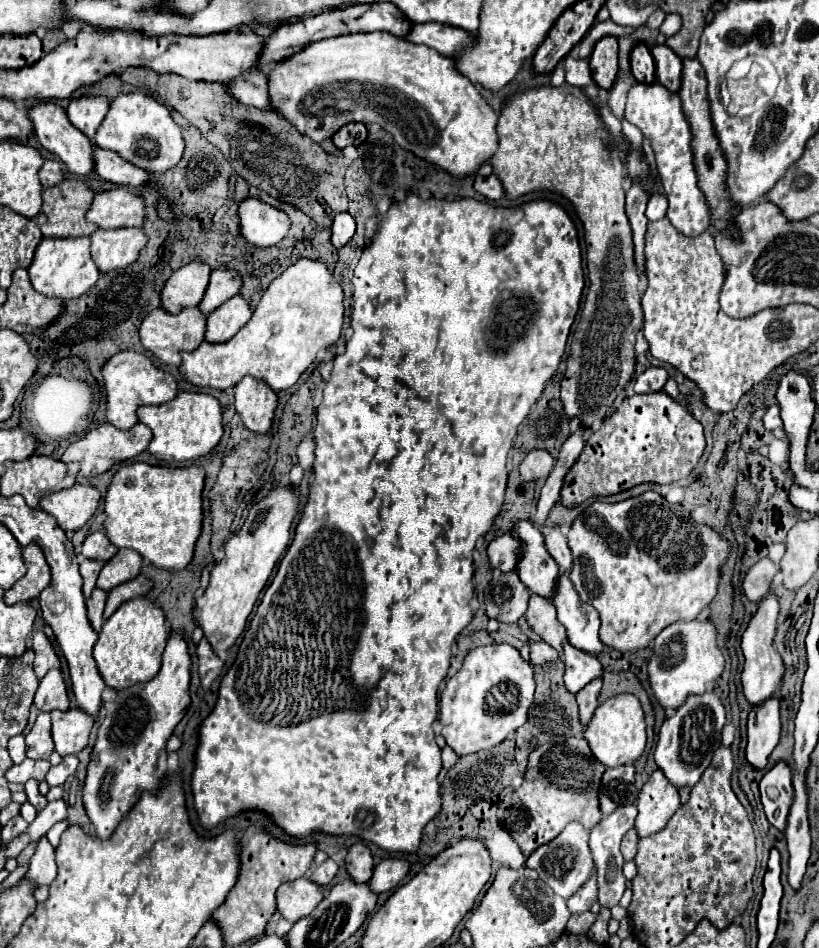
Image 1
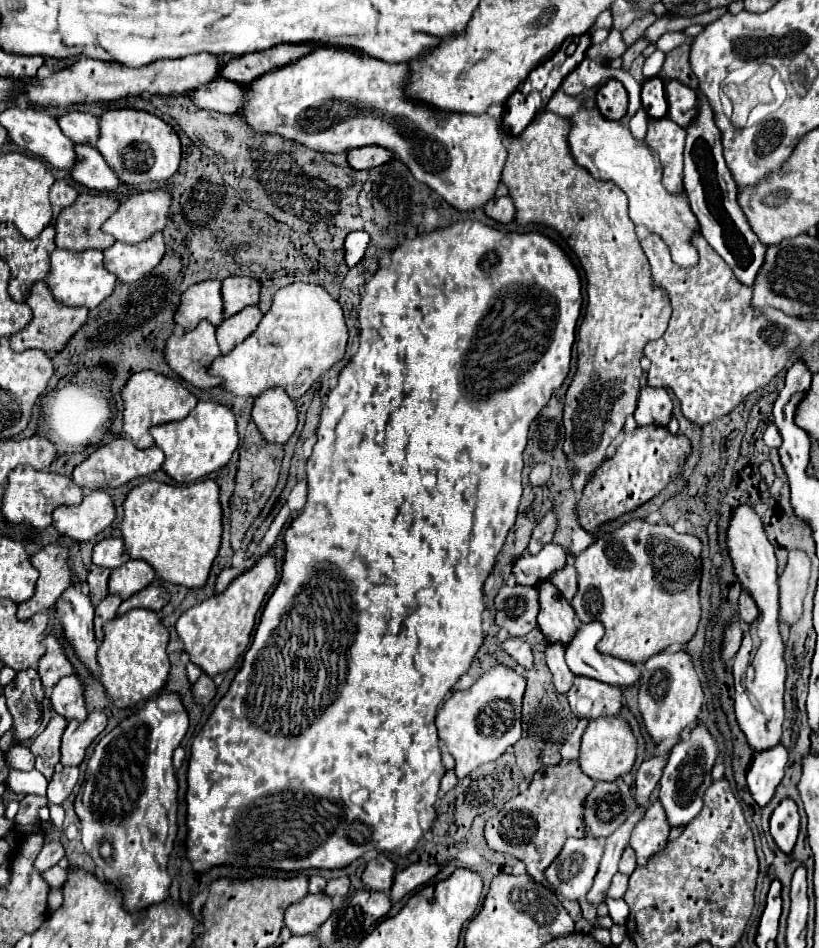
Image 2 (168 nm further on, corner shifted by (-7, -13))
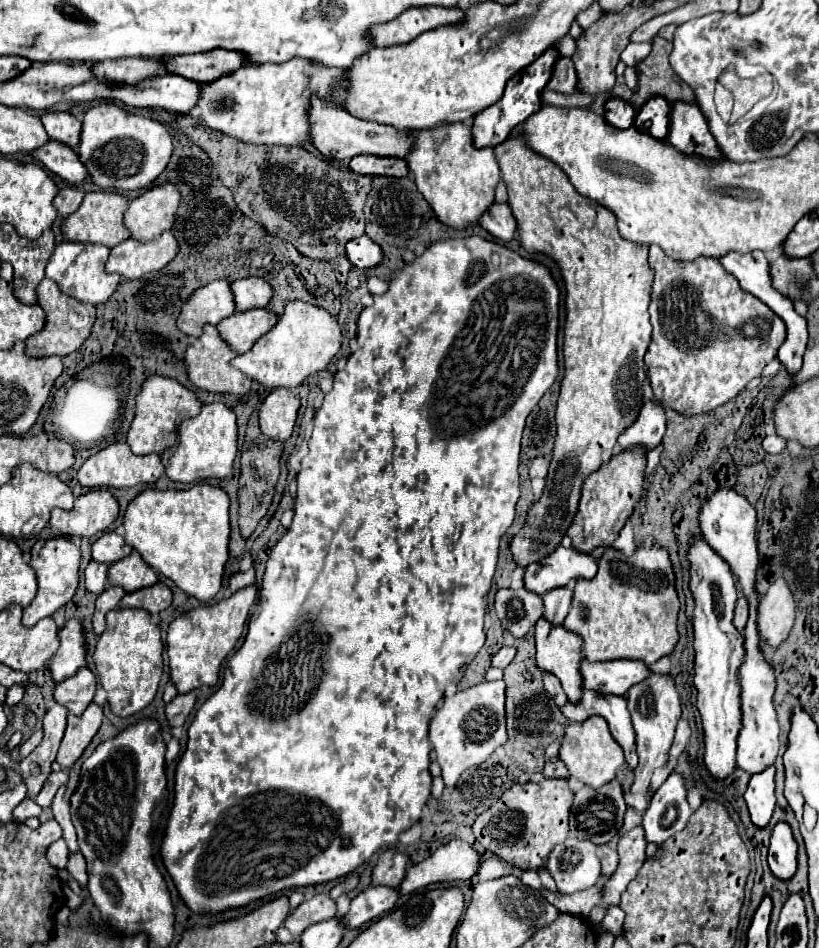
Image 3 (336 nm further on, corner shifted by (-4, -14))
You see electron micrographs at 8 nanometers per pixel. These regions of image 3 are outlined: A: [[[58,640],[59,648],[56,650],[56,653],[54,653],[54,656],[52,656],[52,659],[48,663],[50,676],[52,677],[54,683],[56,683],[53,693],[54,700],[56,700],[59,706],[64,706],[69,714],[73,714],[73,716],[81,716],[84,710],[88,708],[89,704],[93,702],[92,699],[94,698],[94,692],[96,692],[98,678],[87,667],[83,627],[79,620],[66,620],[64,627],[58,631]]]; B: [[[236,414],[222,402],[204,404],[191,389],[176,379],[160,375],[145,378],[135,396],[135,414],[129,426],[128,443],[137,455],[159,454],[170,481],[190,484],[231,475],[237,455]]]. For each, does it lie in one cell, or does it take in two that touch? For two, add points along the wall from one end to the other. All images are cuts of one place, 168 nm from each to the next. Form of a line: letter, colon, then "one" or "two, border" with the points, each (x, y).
A: two, border (86, 667), (80, 667), (72, 675), (56, 684)
B: two, border (202, 405), (198, 413), (192, 417), (186, 417), (179, 424), (176, 440), (160, 454)

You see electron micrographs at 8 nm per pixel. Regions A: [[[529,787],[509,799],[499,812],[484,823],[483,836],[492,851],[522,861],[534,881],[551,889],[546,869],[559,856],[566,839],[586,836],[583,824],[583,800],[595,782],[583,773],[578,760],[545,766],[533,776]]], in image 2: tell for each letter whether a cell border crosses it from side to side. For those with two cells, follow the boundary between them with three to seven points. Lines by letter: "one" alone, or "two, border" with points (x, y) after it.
A: one

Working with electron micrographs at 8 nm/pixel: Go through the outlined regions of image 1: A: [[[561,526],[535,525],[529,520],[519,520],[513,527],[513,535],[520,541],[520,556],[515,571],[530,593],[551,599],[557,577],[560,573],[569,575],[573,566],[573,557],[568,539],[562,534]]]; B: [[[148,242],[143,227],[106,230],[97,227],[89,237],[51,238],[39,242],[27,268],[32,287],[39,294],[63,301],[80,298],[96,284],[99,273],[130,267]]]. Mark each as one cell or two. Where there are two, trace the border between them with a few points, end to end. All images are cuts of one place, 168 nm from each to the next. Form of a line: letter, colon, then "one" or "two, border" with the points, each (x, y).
A: two, border (540, 526), (540, 532), (544, 540), (543, 545), (561, 572)
B: two, border (89, 237), (90, 245), (88, 249), (91, 259), (99, 272)

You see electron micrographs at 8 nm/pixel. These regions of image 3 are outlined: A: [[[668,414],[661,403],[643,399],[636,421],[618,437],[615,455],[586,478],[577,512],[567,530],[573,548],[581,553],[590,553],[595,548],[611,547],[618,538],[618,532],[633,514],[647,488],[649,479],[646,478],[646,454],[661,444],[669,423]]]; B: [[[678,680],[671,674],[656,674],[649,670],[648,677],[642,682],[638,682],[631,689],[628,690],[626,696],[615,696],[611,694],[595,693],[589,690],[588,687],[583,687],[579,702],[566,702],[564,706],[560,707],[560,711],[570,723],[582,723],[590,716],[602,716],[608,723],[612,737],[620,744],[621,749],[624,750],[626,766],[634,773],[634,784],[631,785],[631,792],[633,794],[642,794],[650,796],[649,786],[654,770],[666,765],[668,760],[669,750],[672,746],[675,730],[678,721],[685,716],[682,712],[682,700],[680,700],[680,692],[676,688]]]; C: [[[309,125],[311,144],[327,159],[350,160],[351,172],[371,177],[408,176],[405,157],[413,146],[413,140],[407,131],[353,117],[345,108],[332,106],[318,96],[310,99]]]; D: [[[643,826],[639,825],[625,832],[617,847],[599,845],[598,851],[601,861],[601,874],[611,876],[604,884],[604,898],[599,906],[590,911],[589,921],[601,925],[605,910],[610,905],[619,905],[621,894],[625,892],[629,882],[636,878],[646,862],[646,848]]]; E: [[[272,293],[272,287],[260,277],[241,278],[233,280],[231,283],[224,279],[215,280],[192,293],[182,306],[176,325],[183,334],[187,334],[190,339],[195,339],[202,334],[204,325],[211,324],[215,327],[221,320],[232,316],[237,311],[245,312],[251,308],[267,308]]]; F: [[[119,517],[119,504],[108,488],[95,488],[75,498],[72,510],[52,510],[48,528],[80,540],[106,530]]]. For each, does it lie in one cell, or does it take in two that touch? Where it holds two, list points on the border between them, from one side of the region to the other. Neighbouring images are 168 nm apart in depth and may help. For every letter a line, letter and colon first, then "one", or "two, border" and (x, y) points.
A: two, border (617, 450), (642, 447), (647, 451)
B: two, border (626, 696), (625, 700), (634, 730), (634, 743), (638, 759), (633, 770)
C: two, border (404, 158), (366, 153), (349, 159)
D: two, border (616, 848), (619, 858), (618, 865), (611, 875)
E: two, border (230, 283), (229, 288), (236, 311)
F: one

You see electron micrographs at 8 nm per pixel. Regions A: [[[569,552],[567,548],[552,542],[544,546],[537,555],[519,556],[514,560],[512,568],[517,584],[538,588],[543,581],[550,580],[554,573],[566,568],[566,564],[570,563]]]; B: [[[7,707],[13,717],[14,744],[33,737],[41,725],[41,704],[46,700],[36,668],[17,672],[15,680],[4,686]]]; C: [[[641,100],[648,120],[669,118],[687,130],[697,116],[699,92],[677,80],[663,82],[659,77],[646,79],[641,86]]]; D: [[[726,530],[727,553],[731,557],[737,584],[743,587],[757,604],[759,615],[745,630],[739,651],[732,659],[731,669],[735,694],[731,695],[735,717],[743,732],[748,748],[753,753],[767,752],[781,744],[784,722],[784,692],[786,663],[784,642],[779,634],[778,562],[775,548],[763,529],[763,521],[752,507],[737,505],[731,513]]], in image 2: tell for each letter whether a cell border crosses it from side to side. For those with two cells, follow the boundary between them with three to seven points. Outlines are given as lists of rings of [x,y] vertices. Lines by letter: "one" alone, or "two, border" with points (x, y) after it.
A: one
B: one
C: two, border (664, 82), (666, 99), (667, 116)
D: one

